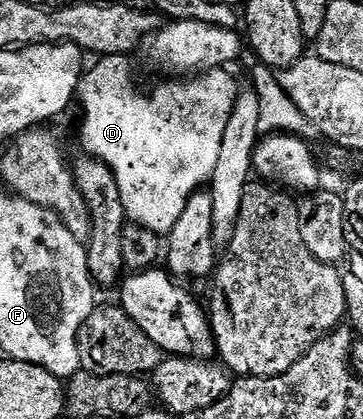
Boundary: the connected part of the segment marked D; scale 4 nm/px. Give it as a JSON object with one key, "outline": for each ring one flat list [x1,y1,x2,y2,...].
{"outline":[[111,54,109,56,102,56,97,59,98,62,95,64,94,67,87,69,85,73,83,73,82,76,82,82,78,85,78,92,77,97,80,99,82,98,82,146,87,155,92,158,98,158,101,160,106,166,109,166,111,172,114,173,116,176,116,184,120,188,120,196,122,197,122,203,124,204,124,208,126,209,126,216,127,219,133,225,136,226,143,226,144,228,148,228,152,232,156,232,157,234,161,234,163,236,169,235,170,231,173,230,176,223,180,220,180,216,184,212,184,208,186,207,186,203,190,201,191,198,194,197,195,194,199,193,211,181,211,178,214,174,214,169,216,168,217,160,220,159,220,152,222,150,222,147,224,146,224,132,225,128,228,126,229,118,232,116,233,108,234,108,234,102,237,100,239,93,240,93,240,86,237,86,236,83,234,83,234,78,230,74,225,74,227,71,225,69,219,68,219,69,211,69,209,72,203,73,201,76,203,78,192,78,196,76,190,76,187,78,190,78,187,80,187,82,166,82,163,84,163,86,158,86,155,88,154,91,151,92,151,94,145,94,144,91,138,90,138,86,136,83,134,83,134,70,132,67,130,67,130,61,131,59,127,57,125,54]]}

